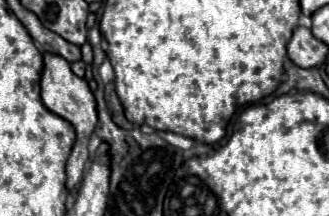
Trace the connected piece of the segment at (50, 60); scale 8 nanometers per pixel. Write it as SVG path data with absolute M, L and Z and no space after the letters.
M43 53L43 71L41 71L41 83L39 85L41 85L41 101L43 101L43 105L51 113L67 119L77 131L77 139L75 139L71 157L67 161L67 189L73 189L73 185L77 181L81 181L85 165L89 163L87 145L89 145L89 139L91 139L91 135L95 133L95 127L97 127L97 103L95 103L95 97L89 91L89 85L85 83L85 79L79 79L71 71L67 61L63 57L53 55L53 53Z

